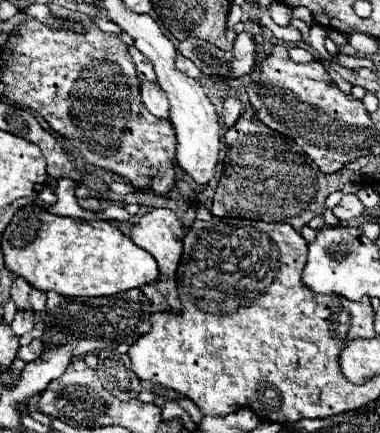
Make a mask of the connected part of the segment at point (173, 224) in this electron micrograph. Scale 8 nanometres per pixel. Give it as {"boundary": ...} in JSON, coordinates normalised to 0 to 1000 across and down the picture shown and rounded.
{"boundary":[[[405,480],[400,490],[379,494],[374,508],[342,536],[342,554],[358,568],[368,568],[374,577],[395,582],[405,591],[405,600],[416,605],[421,642],[411,651],[411,665],[437,688],[447,716],[463,721],[463,725],[474,725],[474,716],[479,716],[474,688],[468,688],[468,674],[463,674],[463,619],[468,619],[468,605],[474,605],[474,591],[479,591],[479,550],[484,550],[484,527],[479,527],[474,508],[458,499],[458,490],[447,490],[437,480]]]}

